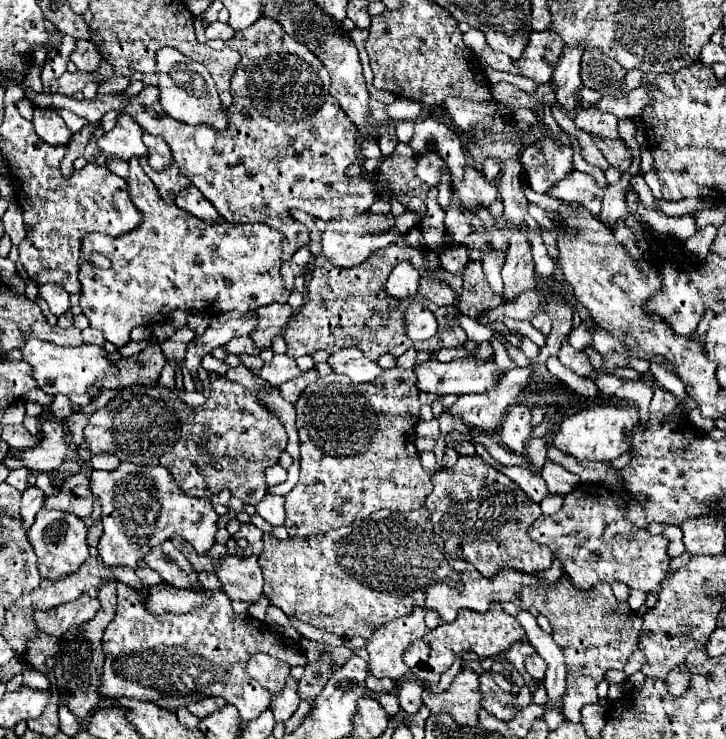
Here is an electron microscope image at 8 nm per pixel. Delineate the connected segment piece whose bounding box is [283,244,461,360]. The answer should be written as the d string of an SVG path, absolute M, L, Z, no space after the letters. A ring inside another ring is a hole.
M389 244L387 248L375 250L357 268L337 268L329 264L325 258L319 258L313 262L305 302L301 308L295 310L291 324L283 332L283 338L287 342L287 356L295 360L303 354L313 354L317 350L327 350L329 354L333 354L349 346L361 348L367 356L371 356L371 360L377 360L385 352L395 358L407 352L413 346L413 342L407 338L405 330L401 330L401 310L391 310L387 306L389 294L385 292L387 276L393 270L393 266L401 260L411 260L411 264L419 270L421 276L431 276L435 280L451 284L453 288L461 288L461 274L447 272L445 268L425 272L423 250L405 244Z

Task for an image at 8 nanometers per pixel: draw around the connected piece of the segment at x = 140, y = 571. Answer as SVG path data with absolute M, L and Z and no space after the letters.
M141 564L141 566L135 570L135 574L137 574L139 580L141 580L143 584L147 584L147 586L155 586L155 584L161 582L161 576L157 576L157 572L151 570L151 568L147 568L145 564Z

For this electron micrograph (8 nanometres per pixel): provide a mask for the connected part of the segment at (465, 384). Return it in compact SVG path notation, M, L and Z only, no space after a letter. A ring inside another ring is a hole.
M489 356L483 364L479 364L475 358L459 358L453 362L437 362L437 360L427 360L421 366L415 366L415 376L417 376L417 388L433 394L469 394L469 392L487 392L489 388L495 388L503 376L503 370L497 366L495 358Z

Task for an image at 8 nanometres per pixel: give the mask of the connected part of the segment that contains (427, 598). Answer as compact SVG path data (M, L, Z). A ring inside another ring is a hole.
M425 508L413 512L381 510L373 516L355 520L349 526L309 538L295 536L287 540L277 540L275 536L265 534L265 548L259 556L259 566L265 578L263 594L273 606L281 608L287 616L293 616L325 632L333 632L341 638L361 636L365 640L369 640L369 636L373 636L373 632L381 624L409 614L415 606L433 608L441 614L443 622L453 622L457 610L461 608L485 612L493 602L515 602L519 598L517 592L521 588L545 590L555 584L535 574L525 574L511 568L497 572L491 580L483 578L469 562L445 550L443 540L433 532L429 524L429 512Z

